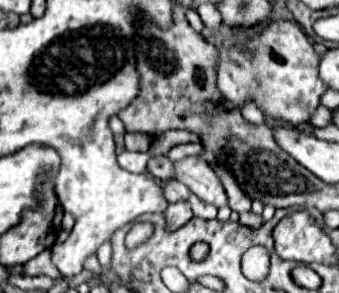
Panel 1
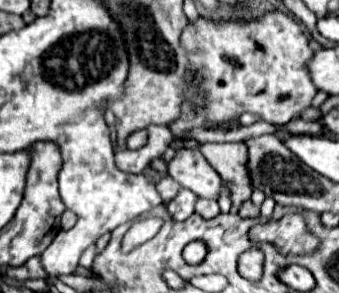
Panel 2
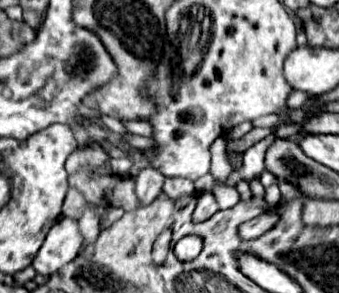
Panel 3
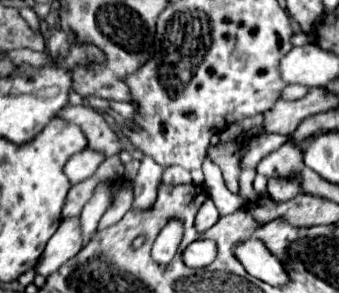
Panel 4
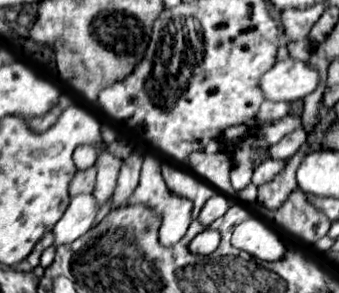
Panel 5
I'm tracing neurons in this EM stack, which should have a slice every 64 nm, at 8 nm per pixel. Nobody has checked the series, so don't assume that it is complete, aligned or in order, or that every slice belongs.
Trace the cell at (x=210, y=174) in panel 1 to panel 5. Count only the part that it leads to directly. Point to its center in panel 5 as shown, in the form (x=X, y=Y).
(x=175, y=104)

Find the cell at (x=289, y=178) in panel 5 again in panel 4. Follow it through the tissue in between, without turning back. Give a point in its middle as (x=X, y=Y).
(x=282, y=190)

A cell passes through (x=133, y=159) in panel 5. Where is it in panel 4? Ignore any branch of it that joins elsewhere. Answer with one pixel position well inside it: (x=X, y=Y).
(x=120, y=206)

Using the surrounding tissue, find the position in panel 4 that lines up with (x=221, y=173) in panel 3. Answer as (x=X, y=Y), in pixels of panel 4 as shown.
(x=214, y=175)

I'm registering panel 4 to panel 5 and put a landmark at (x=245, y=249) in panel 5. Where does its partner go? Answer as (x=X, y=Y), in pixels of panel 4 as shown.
(x=240, y=262)

